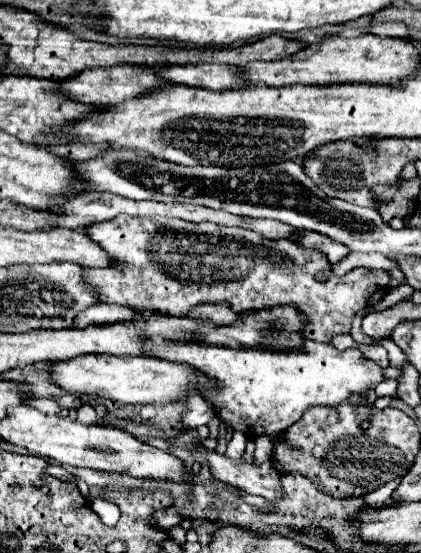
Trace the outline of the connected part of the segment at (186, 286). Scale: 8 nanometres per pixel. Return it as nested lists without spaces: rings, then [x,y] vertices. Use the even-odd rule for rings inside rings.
[[[122,213],[110,221],[90,225],[86,229],[86,235],[96,245],[100,245],[112,261],[112,265],[104,269],[84,269],[84,283],[94,287],[100,301],[104,303],[118,303],[134,309],[154,309],[176,317],[184,317],[194,305],[216,301],[228,301],[234,313],[292,305],[304,317],[302,337],[320,343],[330,343],[334,335],[350,333],[354,315],[380,303],[388,291],[390,281],[390,275],[386,271],[366,267],[352,269],[344,277],[336,277],[330,273],[326,255],[318,249],[308,249],[292,241],[268,241],[258,233],[238,227],[220,227],[214,223],[188,223],[168,217],[130,217]],[[320,271],[328,275],[328,281],[316,281],[316,275]]]

